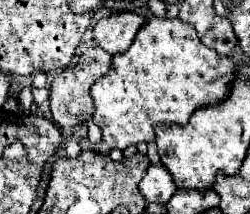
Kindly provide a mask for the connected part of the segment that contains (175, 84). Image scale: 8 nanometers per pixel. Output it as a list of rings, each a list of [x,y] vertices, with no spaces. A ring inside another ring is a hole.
[[[147,16],[129,50],[114,55],[109,72],[91,86],[95,102],[93,122],[101,128],[103,142],[91,144],[85,140],[83,148],[109,154],[111,148],[151,142],[155,124],[187,124],[197,106],[217,104],[225,98],[233,72],[233,60],[221,60],[213,48],[197,38],[193,26],[179,18],[173,22],[171,18]]]

